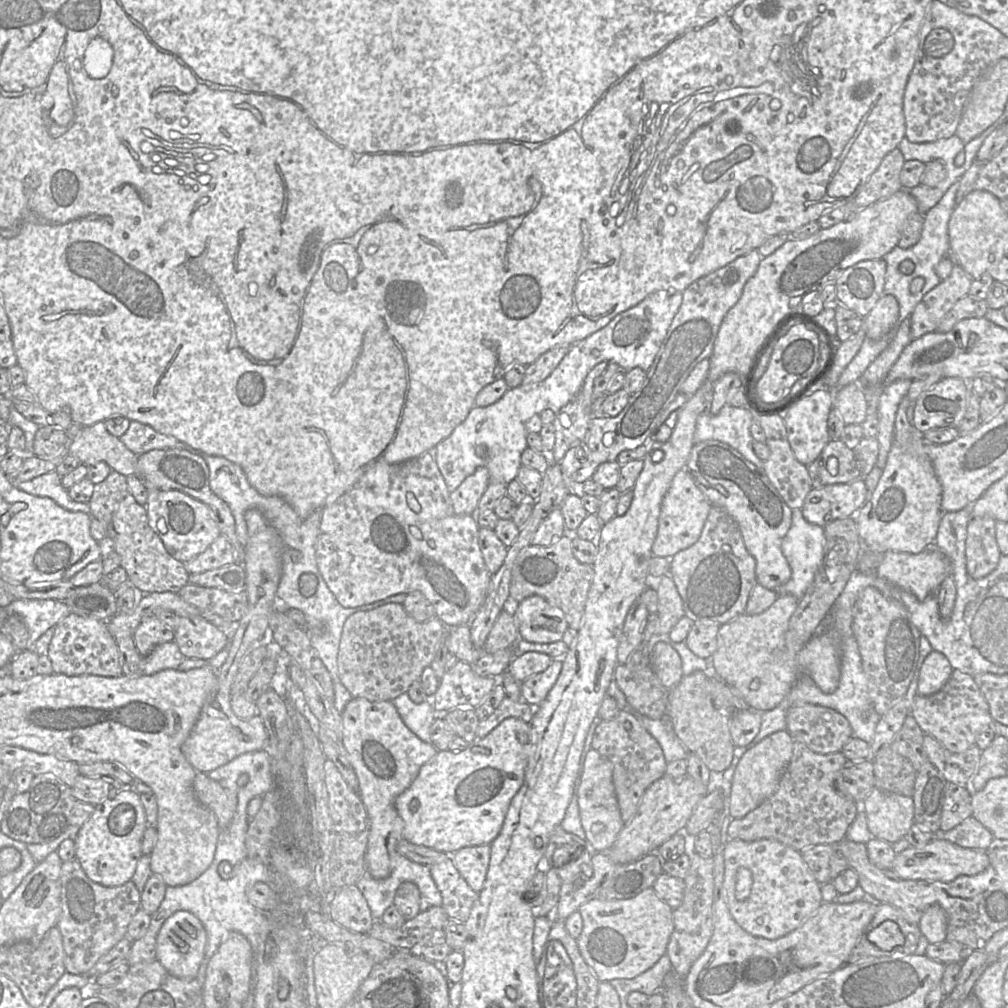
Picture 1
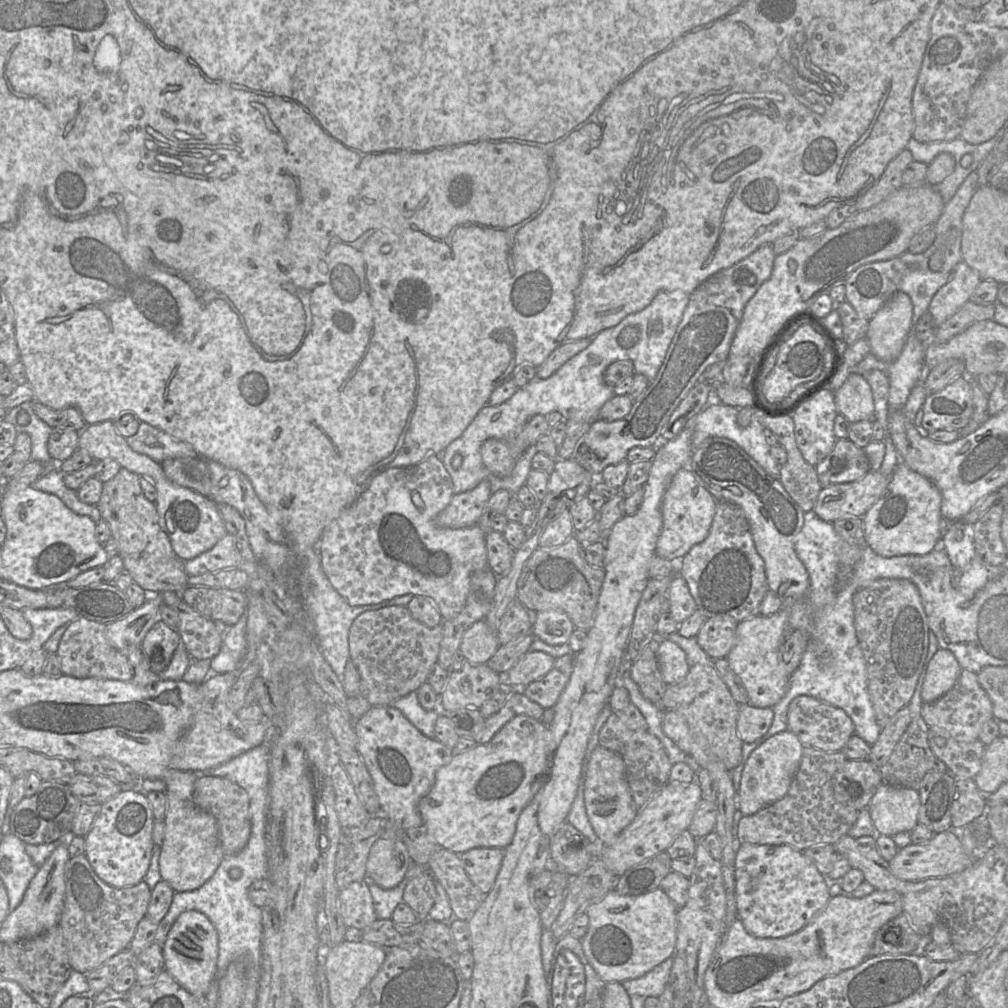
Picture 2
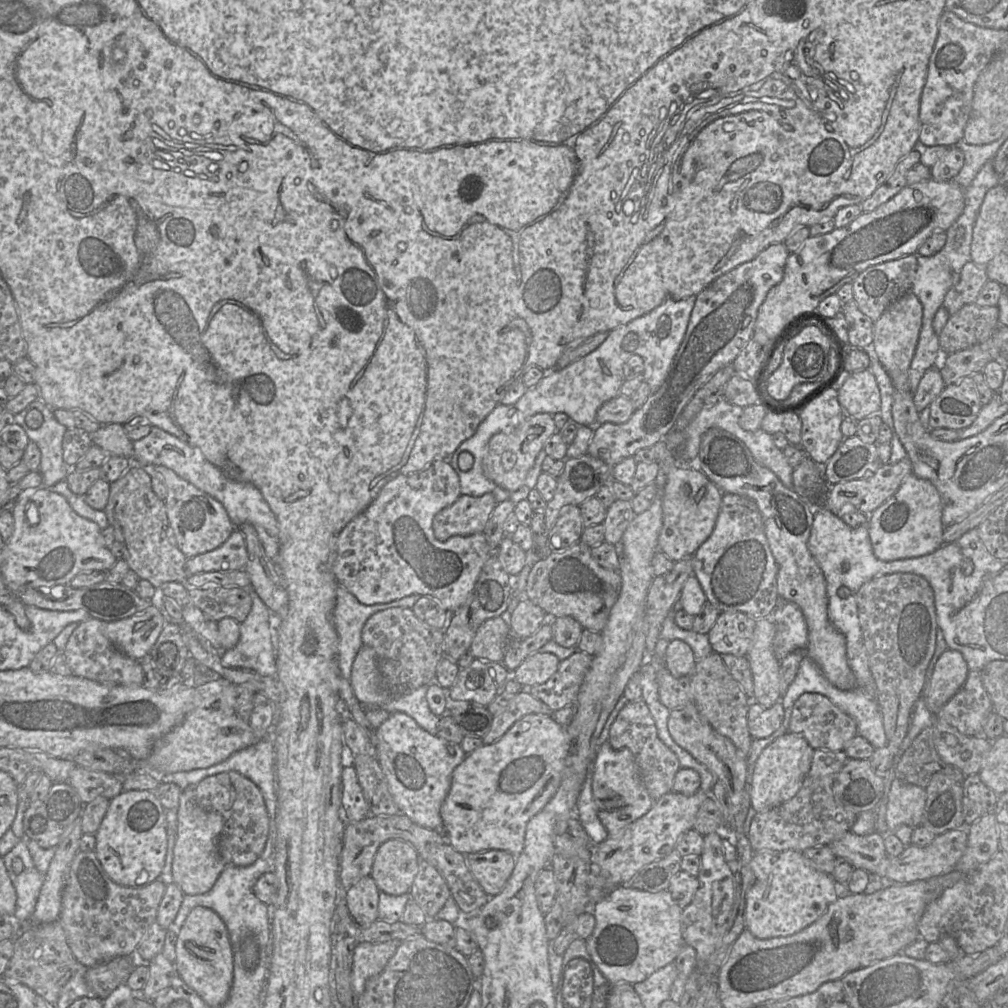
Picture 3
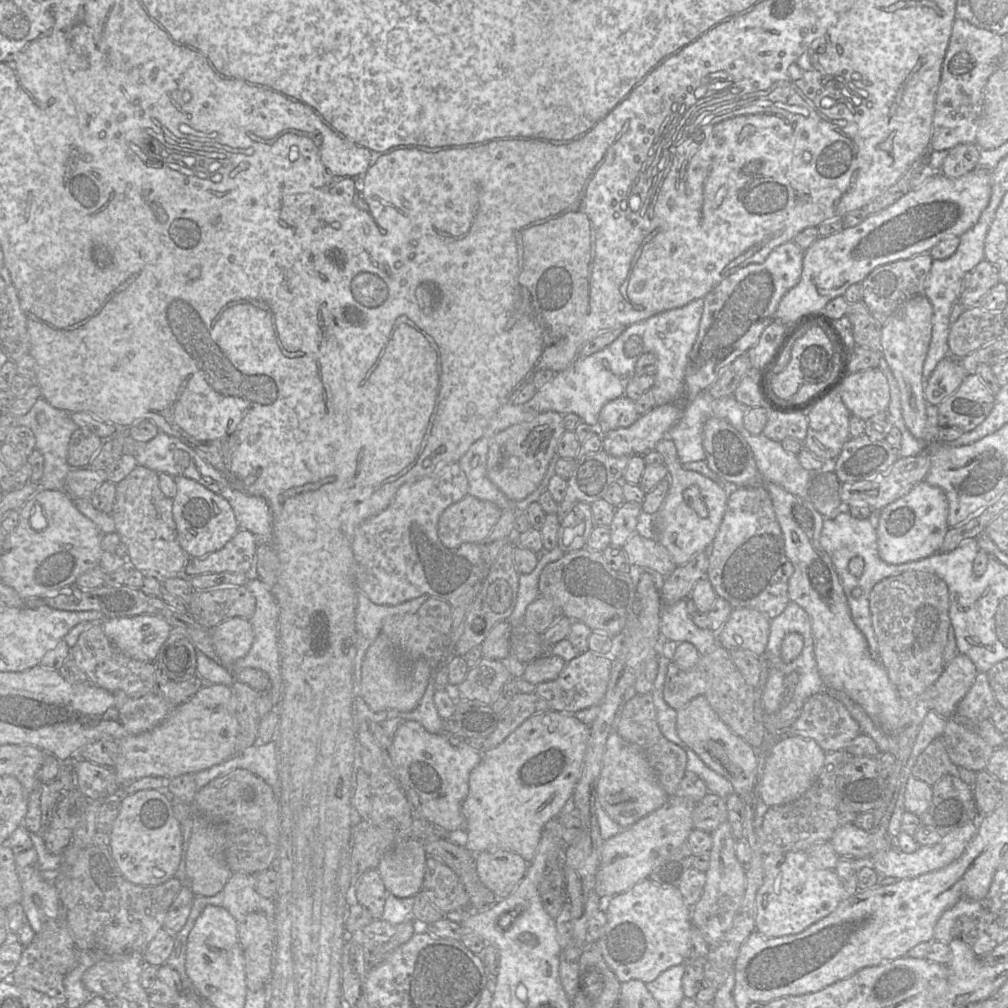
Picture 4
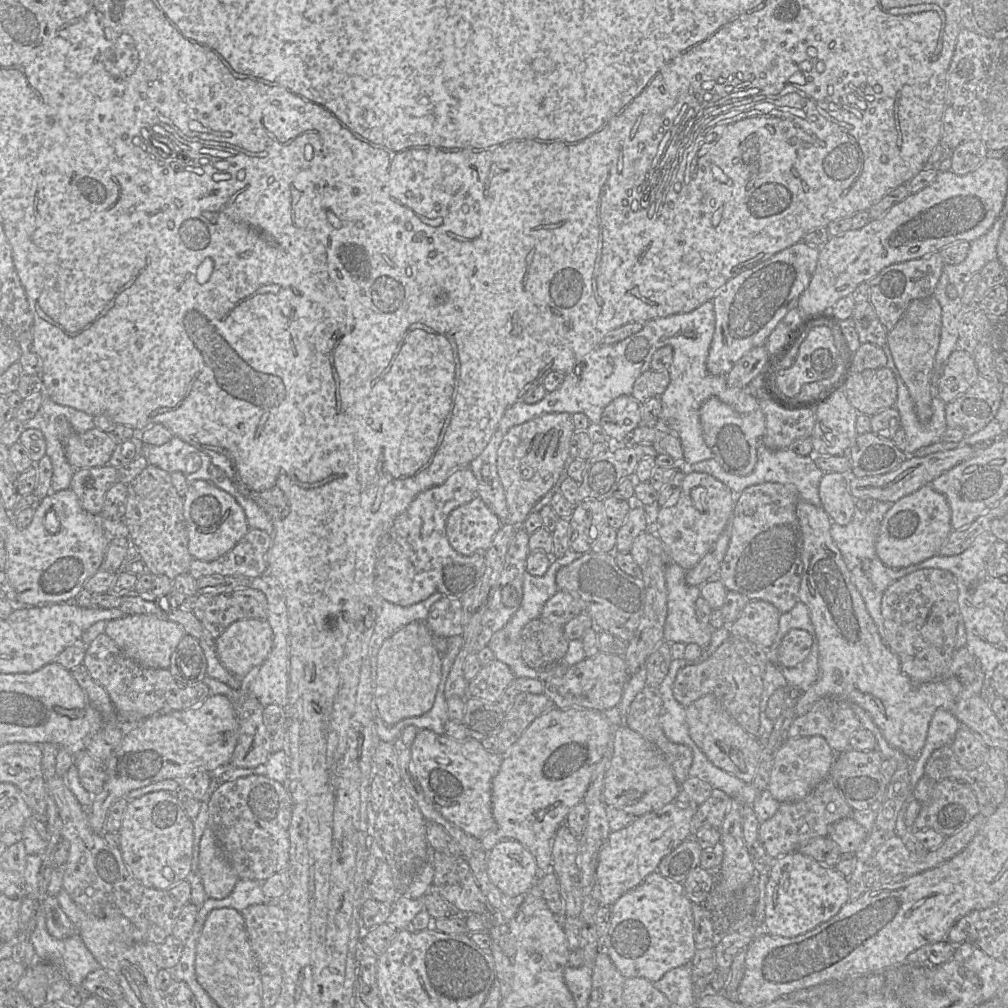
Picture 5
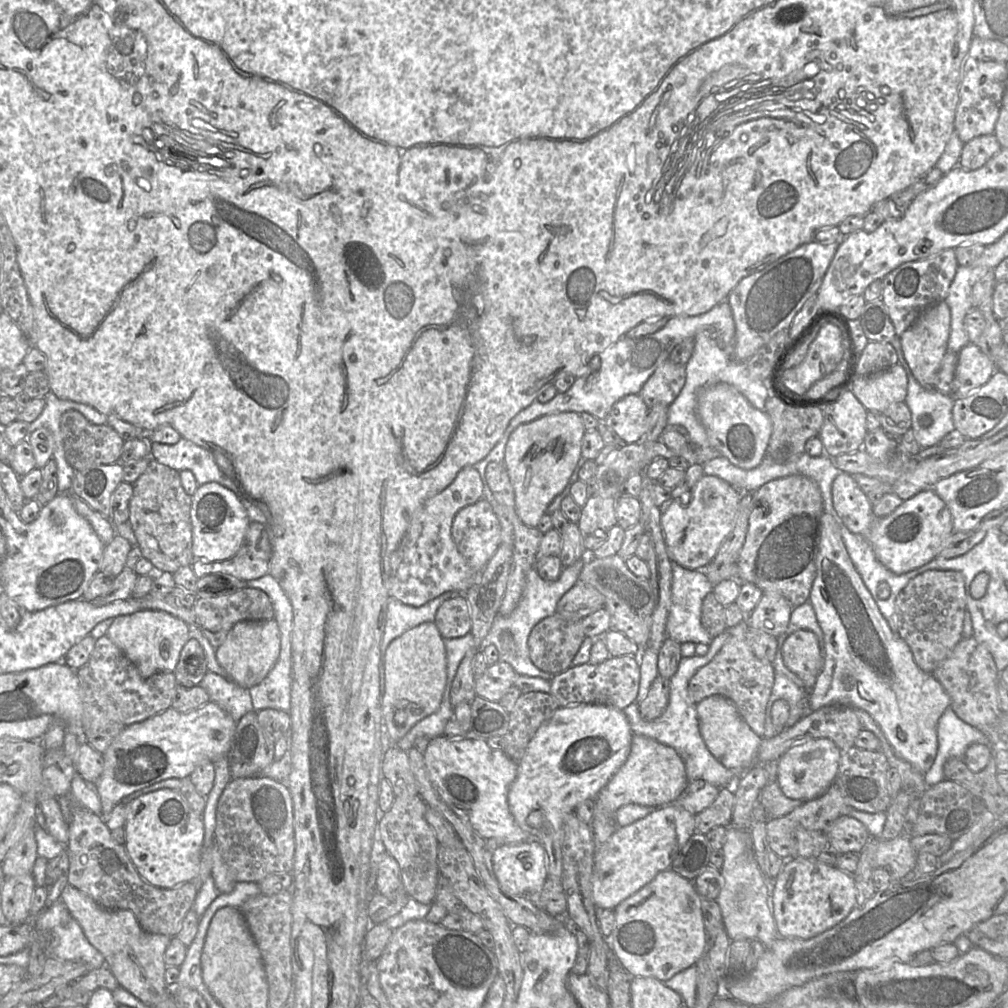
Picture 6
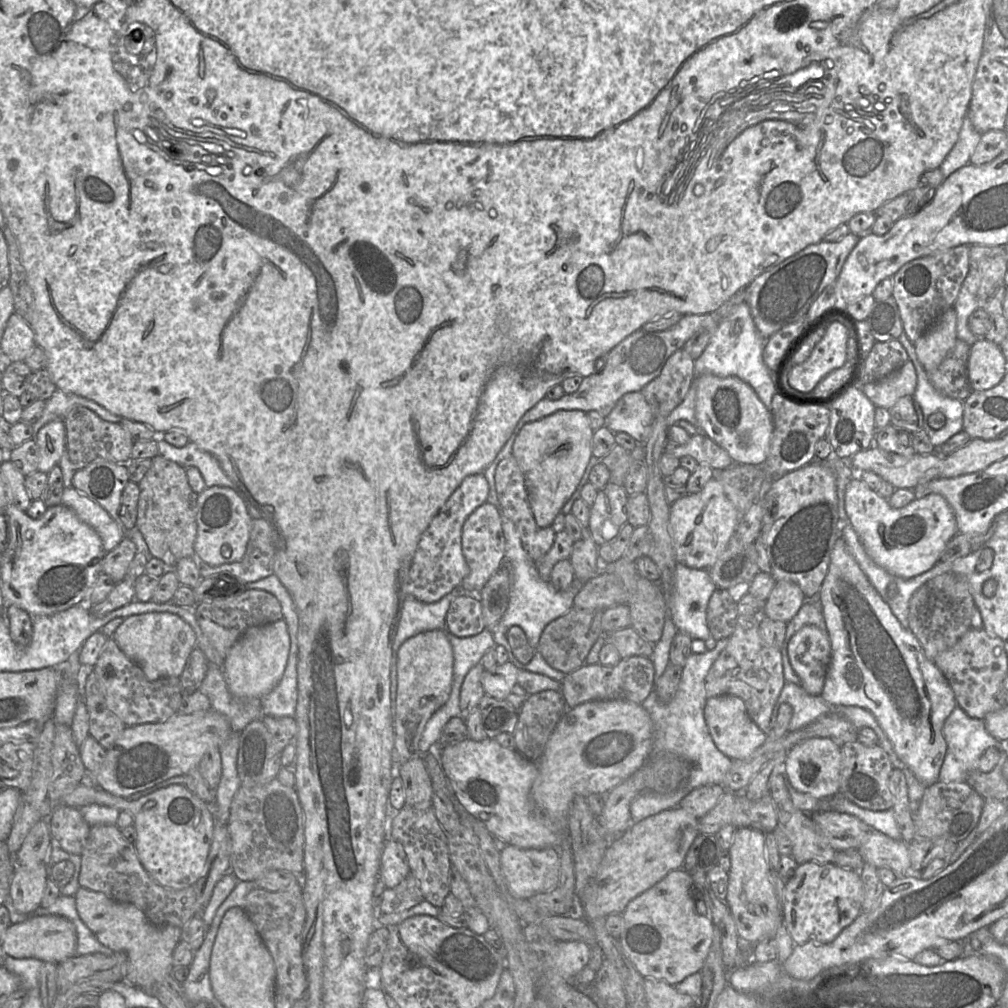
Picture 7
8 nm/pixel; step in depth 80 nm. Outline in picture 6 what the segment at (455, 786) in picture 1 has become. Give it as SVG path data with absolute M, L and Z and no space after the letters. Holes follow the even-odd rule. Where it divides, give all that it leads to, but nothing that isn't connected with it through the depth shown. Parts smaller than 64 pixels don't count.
M586 703L560 707L538 728L523 756L517 761L517 775L508 793L509 809L515 822L528 835L528 841L535 841L543 847L548 877L561 880L562 827L565 817L578 804L598 796L627 760L633 736L624 711L616 707Z

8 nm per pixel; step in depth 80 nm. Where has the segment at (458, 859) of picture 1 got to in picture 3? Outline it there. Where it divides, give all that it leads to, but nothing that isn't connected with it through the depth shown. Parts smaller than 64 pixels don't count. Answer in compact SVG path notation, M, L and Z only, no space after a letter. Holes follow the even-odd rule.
M498 849L464 855L469 870L490 897L501 892L516 863L515 855Z

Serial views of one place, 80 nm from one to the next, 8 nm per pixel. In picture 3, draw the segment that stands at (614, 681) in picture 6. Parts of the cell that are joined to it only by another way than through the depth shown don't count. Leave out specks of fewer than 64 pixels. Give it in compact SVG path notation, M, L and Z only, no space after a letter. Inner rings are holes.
M577 650L574 654L560 662L557 671L545 683L531 688L524 688L524 690L544 702L552 711L566 706L573 706L592 659L593 655Z

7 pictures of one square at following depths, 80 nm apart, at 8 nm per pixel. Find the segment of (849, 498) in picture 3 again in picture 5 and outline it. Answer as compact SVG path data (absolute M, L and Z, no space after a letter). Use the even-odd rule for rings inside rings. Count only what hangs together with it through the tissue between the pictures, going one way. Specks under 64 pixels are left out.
M962 445L952 450L937 452L923 457L909 456L899 467L888 473L865 478L849 476L850 493L856 499L869 497L877 501L896 502L917 491L922 486L930 485L941 474L974 456L979 448L979 446Z

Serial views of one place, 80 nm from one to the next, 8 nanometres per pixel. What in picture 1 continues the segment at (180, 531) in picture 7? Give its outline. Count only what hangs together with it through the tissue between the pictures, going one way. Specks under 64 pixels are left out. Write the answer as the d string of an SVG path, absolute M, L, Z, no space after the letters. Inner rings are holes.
M112 470L104 481L94 484L93 495L88 504L90 507L90 515L105 525L107 536L113 539L115 551L120 556L120 567L125 569L128 582L131 585L143 593L178 593L183 586L189 583L189 573L185 568L185 564L167 552L160 536L149 526L146 507L138 504L129 492L126 476Z

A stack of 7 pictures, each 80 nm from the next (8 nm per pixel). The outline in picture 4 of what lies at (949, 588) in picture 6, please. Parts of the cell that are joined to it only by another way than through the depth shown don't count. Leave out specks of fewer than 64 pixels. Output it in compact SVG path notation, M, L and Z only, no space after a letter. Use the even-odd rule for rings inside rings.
M908 571L885 578L870 590L869 608L877 641L877 660L887 670L889 679L902 698L917 698L933 686L946 666L943 656L951 625L949 589L946 582L934 573L922 571Z

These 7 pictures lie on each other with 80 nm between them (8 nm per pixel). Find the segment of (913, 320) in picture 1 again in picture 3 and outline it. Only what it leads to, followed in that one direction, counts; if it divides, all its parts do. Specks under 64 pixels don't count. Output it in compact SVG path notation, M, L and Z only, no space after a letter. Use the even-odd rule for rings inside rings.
M971 261L966 263L959 273L959 281L946 293L942 307L951 316L963 306L975 304L977 296L988 280L987 274L982 268Z

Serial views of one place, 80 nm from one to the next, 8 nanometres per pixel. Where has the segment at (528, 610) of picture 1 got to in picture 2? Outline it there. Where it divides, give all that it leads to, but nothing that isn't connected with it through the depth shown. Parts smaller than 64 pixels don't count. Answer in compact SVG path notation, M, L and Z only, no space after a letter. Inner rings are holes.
M546 610L535 613L532 635L549 645L568 644L574 631L570 618L558 610Z

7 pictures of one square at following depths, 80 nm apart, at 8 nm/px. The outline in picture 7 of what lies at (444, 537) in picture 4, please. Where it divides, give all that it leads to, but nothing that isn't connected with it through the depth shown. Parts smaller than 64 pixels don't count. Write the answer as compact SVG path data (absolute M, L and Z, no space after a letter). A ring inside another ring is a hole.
M486 502L467 518L462 529L462 551L469 573L459 587L469 592L479 592L505 562L505 537L496 506Z

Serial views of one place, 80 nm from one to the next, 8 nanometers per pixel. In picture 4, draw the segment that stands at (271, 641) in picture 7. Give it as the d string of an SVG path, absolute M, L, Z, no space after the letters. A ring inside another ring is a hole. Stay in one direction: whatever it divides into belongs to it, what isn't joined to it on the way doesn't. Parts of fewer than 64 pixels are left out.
M229 618L210 630L211 640L219 661L227 669L251 649L254 631L249 620Z

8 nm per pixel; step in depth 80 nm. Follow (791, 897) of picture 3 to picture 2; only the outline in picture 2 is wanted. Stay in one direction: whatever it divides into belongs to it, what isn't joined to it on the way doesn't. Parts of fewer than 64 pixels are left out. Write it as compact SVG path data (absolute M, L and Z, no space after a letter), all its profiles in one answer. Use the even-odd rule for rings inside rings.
M741 844L734 865L737 916L746 931L757 938L782 938L805 927L831 896L830 881L806 858L788 845Z

